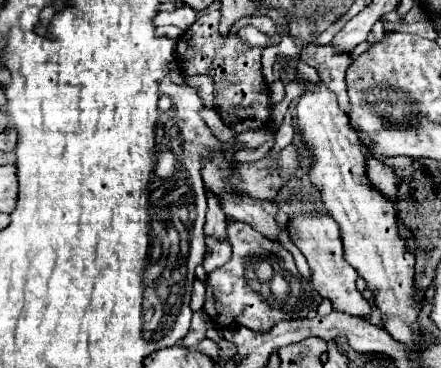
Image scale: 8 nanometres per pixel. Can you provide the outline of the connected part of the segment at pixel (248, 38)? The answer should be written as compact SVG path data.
M244 27L244 29L240 29L238 37L240 37L240 41L242 41L242 43L252 45L252 47L266 47L266 45L268 45L268 41L270 41L270 37L268 37L268 35L260 33L260 31L258 31L258 29L254 29L254 27Z

